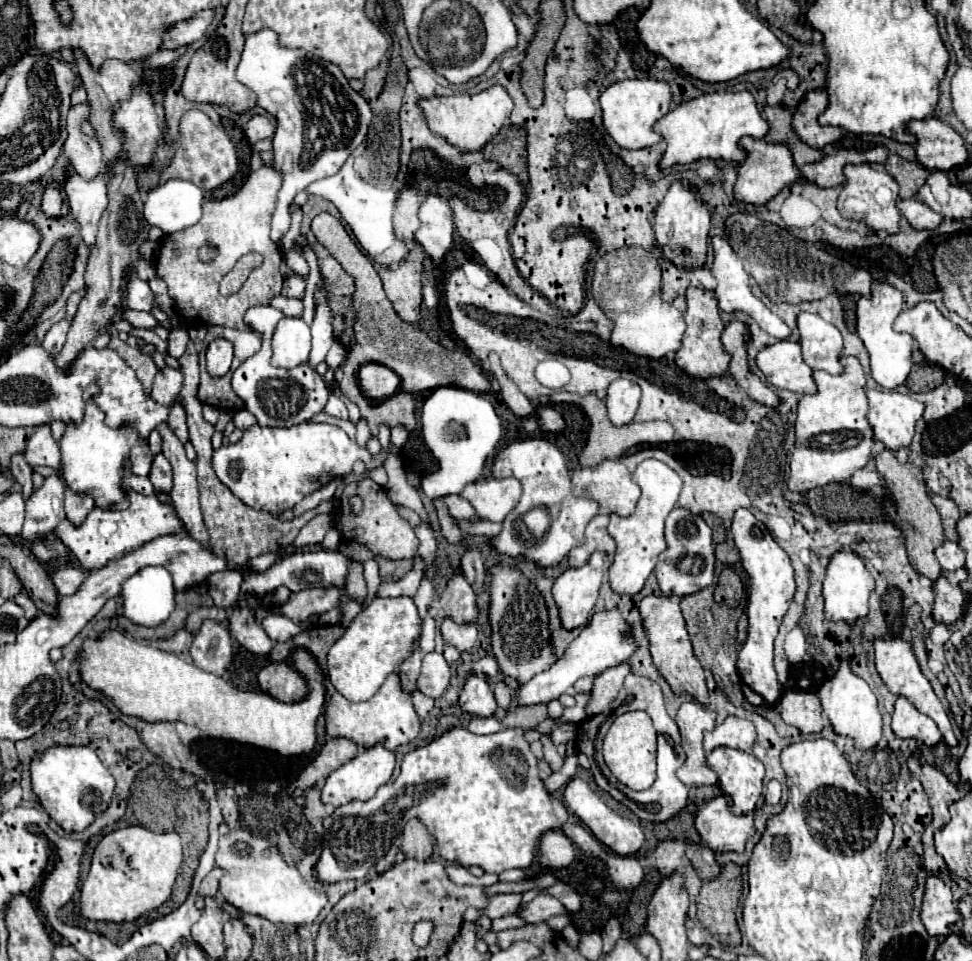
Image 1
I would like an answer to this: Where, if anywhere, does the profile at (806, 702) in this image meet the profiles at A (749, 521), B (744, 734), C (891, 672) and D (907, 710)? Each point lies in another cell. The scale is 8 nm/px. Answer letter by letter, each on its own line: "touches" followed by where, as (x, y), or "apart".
A: touches (779, 697)
B: apart
C: apart
D: apart

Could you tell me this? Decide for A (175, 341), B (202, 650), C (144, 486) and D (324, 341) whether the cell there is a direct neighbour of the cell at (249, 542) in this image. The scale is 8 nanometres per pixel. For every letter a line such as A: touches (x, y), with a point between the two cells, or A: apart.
A: touches (185, 349)
B: apart
C: apart
D: apart

